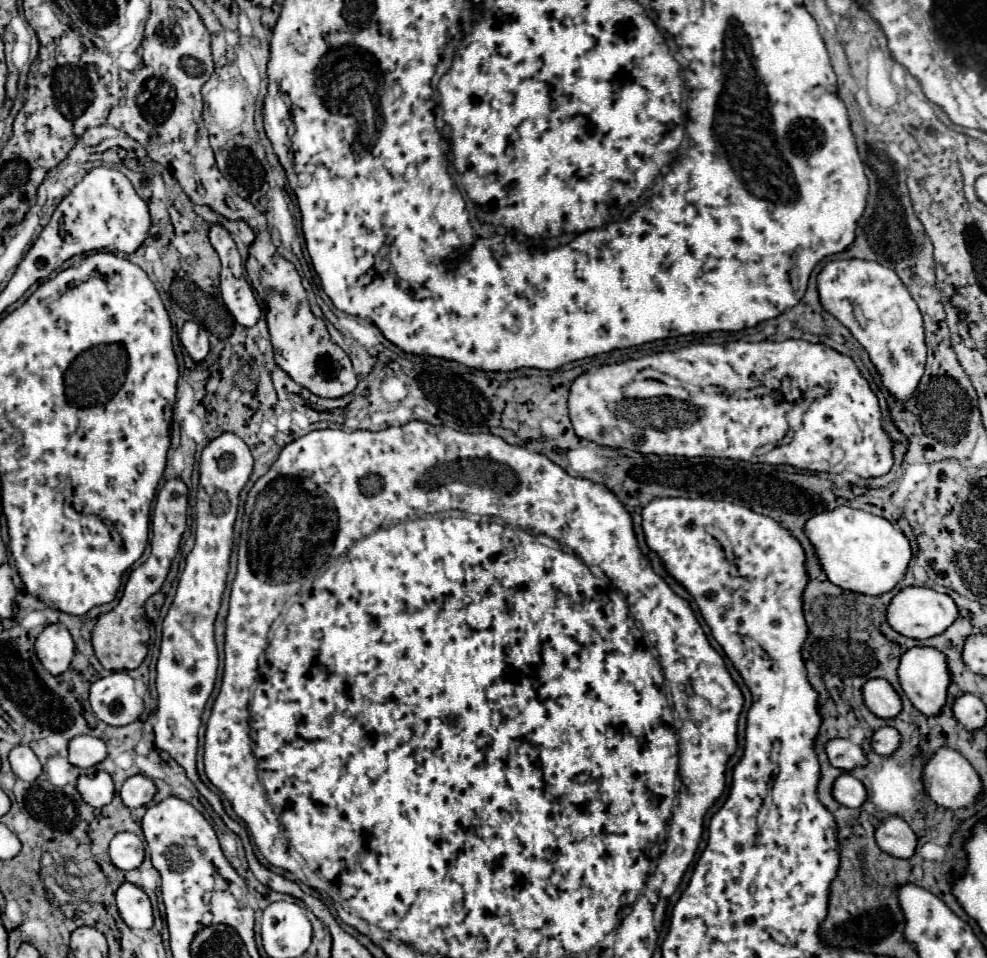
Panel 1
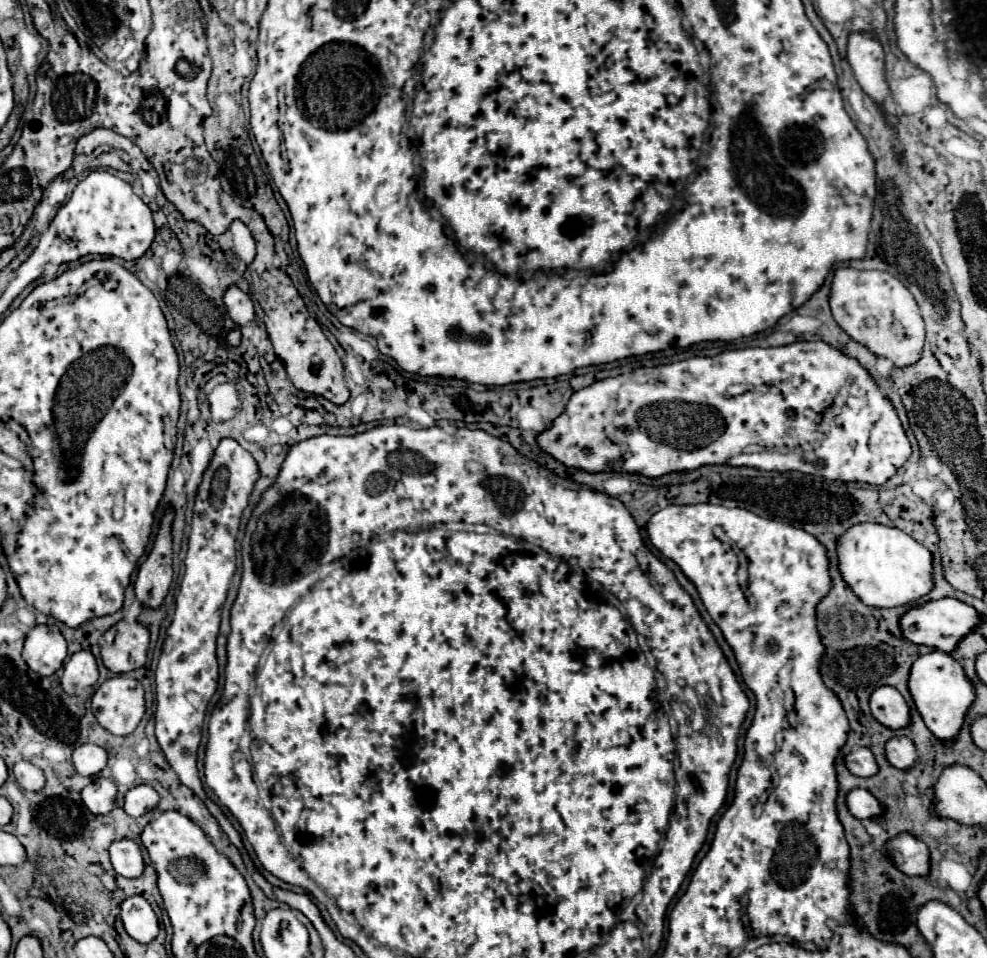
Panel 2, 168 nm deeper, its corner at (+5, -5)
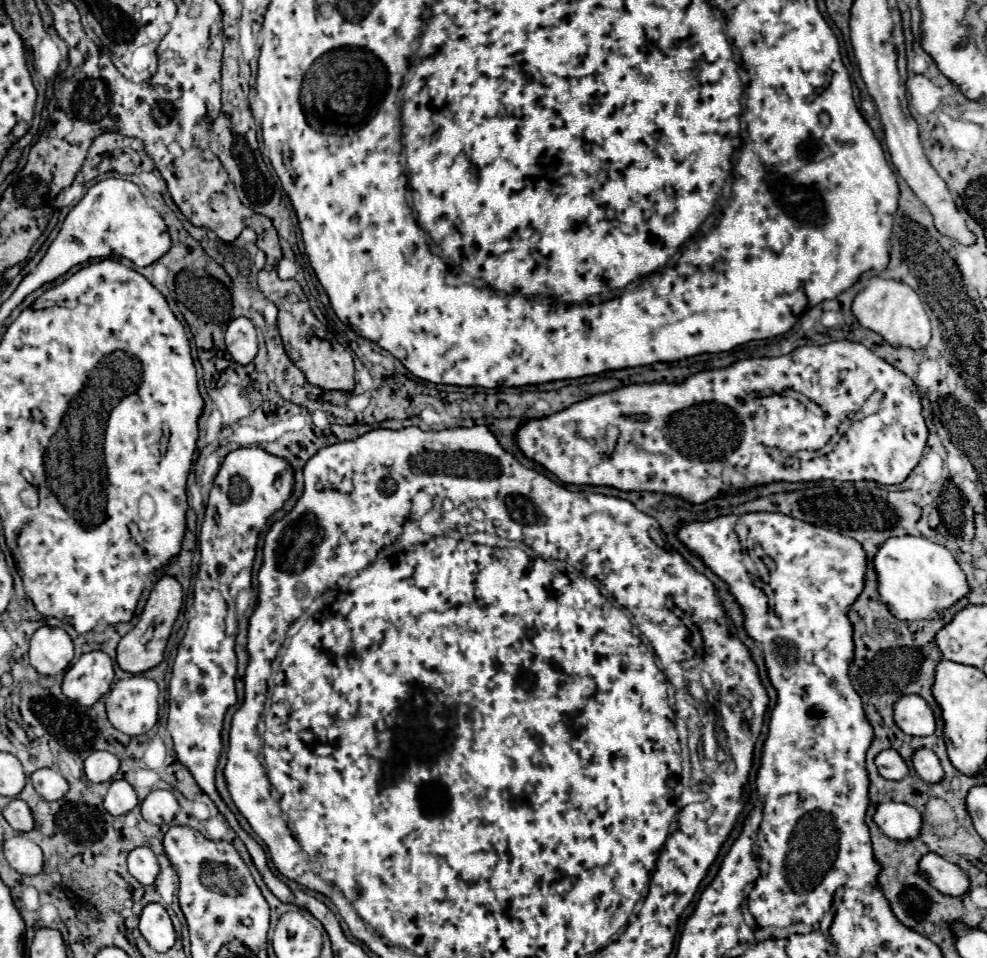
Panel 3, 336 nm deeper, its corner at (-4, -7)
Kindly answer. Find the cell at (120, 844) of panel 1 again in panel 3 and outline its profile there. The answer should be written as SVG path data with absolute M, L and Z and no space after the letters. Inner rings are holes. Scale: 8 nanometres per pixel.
M136 847L128 853L128 871L142 885L152 885L158 875L158 861L152 849Z

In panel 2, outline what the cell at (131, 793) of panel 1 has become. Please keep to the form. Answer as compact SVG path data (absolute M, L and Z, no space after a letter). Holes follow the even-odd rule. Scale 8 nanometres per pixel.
M137 785L127 791L123 809L131 817L141 817L141 815L153 811L157 807L157 803L159 803L159 793L151 785Z

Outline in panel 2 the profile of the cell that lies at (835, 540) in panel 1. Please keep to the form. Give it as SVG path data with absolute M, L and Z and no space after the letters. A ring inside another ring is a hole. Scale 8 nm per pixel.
M879 523L853 525L849 531L845 531L839 537L837 553L839 553L839 569L841 569L843 579L847 581L847 585L853 589L853 593L865 605L887 607L887 609L903 607L903 605L909 605L909 603L921 599L935 587L935 583L933 583L933 553L925 545L917 543L913 537L903 533L901 529L887 529L885 525L879 525Z

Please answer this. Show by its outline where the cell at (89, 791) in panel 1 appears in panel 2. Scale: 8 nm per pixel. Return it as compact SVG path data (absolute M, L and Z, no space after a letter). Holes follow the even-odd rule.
M97 777L93 779L93 783L89 783L83 791L81 791L83 803L87 805L87 809L95 815L107 815L113 807L115 807L115 797L117 797L117 787L111 779L105 777Z

